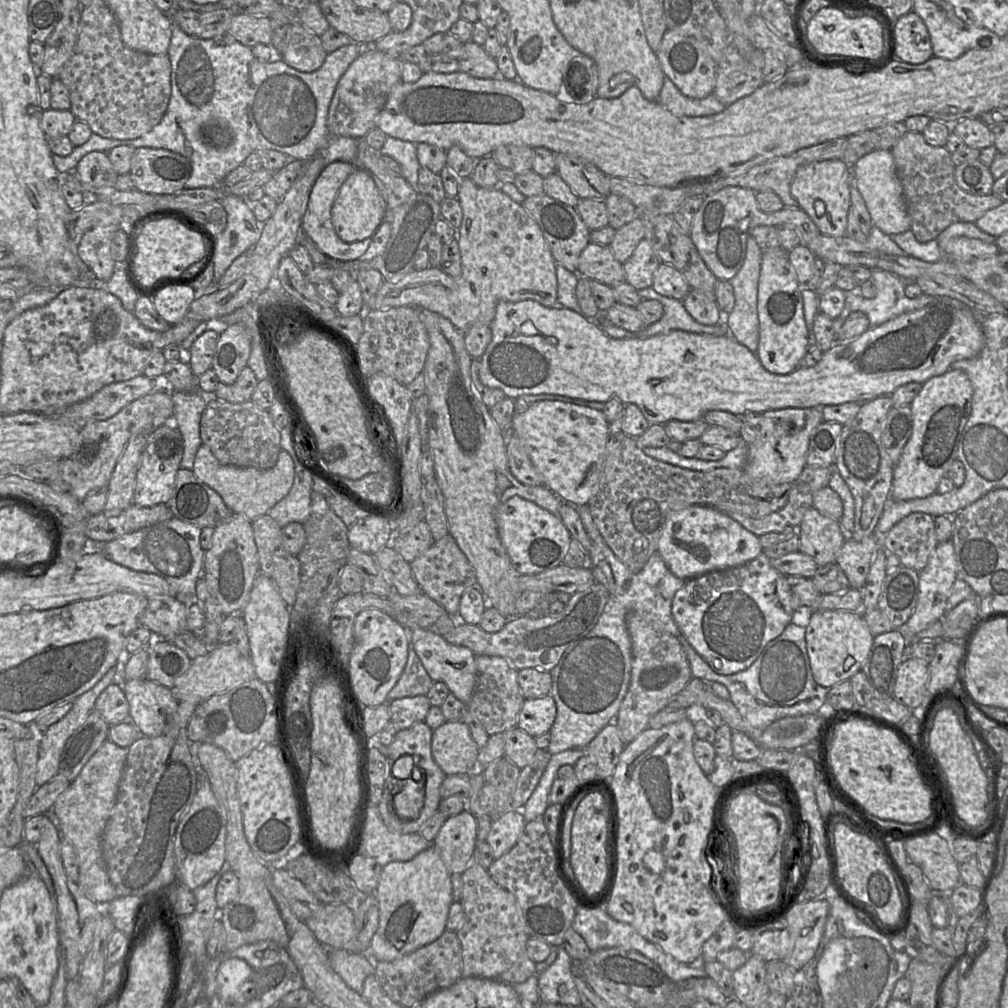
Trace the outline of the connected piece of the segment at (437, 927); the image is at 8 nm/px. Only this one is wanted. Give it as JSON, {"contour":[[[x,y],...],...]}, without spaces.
{"contour":[[[432,845],[409,861],[393,861],[383,866],[375,896],[379,905],[379,927],[372,938],[369,957],[374,961],[393,961],[434,942],[446,930],[453,902],[451,874]]]}

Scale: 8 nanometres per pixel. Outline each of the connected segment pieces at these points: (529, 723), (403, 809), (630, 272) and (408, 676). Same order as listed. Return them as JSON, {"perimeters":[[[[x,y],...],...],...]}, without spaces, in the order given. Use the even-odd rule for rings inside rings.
{"perimeters":[[[[550,695],[525,699],[518,716],[517,727],[533,737],[538,737],[550,731],[556,713],[556,703]]],[[[423,774],[420,781],[411,778],[403,780],[401,790],[393,798],[393,808],[398,818],[403,821],[416,819],[424,804]]],[[[643,239],[637,245],[631,257],[622,264],[625,281],[631,284],[637,291],[651,287],[653,274],[660,263],[661,261],[651,244]]],[[[410,645],[406,665],[397,683],[388,693],[387,701],[425,696],[433,686],[433,683],[434,681],[426,672]]]]}

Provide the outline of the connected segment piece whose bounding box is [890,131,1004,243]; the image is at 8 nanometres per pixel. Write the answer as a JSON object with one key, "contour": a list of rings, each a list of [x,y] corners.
{"contour":[[[908,131],[890,151],[911,220],[910,231],[921,243],[937,239],[953,223],[975,223],[987,211],[1004,202],[993,194],[975,196],[962,190],[955,180],[956,165],[951,153],[945,147],[929,145],[921,132]]]}

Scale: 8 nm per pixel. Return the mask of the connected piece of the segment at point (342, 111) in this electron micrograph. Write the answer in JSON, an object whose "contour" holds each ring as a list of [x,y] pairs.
{"contour":[[[372,45],[364,46],[336,86],[327,118],[331,136],[362,139],[375,128],[376,119],[385,106],[390,91],[402,81],[401,73],[401,59],[391,57]]]}

